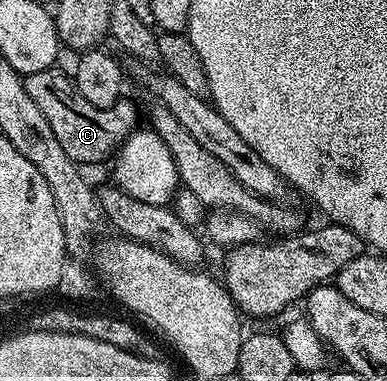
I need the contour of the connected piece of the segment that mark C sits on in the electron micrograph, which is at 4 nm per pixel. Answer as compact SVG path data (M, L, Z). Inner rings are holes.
M55 67L25 74L26 90L32 97L32 103L36 103L36 107L40 107L44 114L44 119L48 119L68 159L72 159L80 167L87 167L86 165L94 165L105 157L106 160L113 158L118 152L118 146L126 141L126 136L139 128L137 107L127 99L120 99L107 109L92 107L92 103L88 103L88 99L78 93L73 80L67 74L65 77L60 69Z

